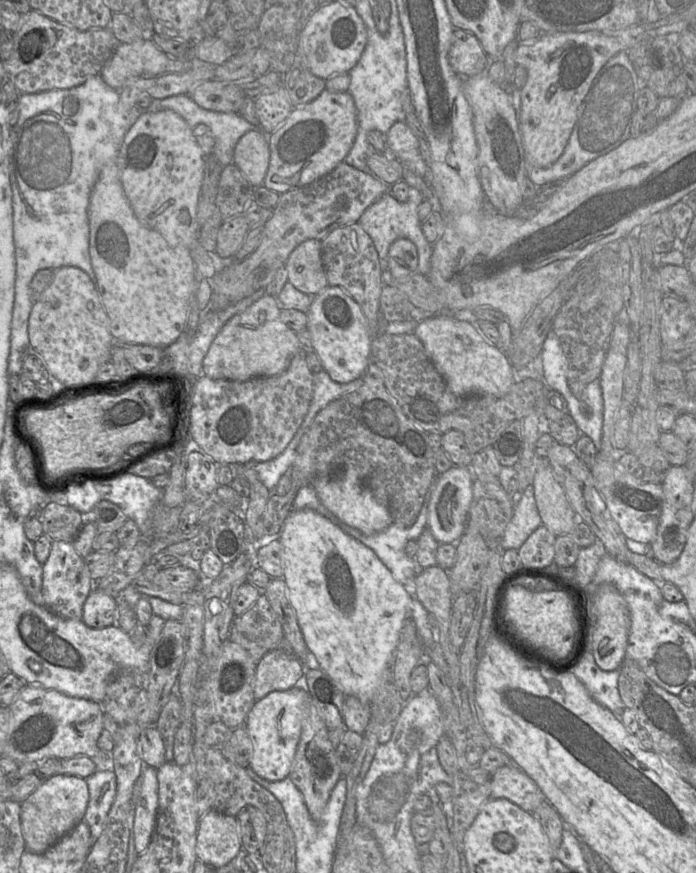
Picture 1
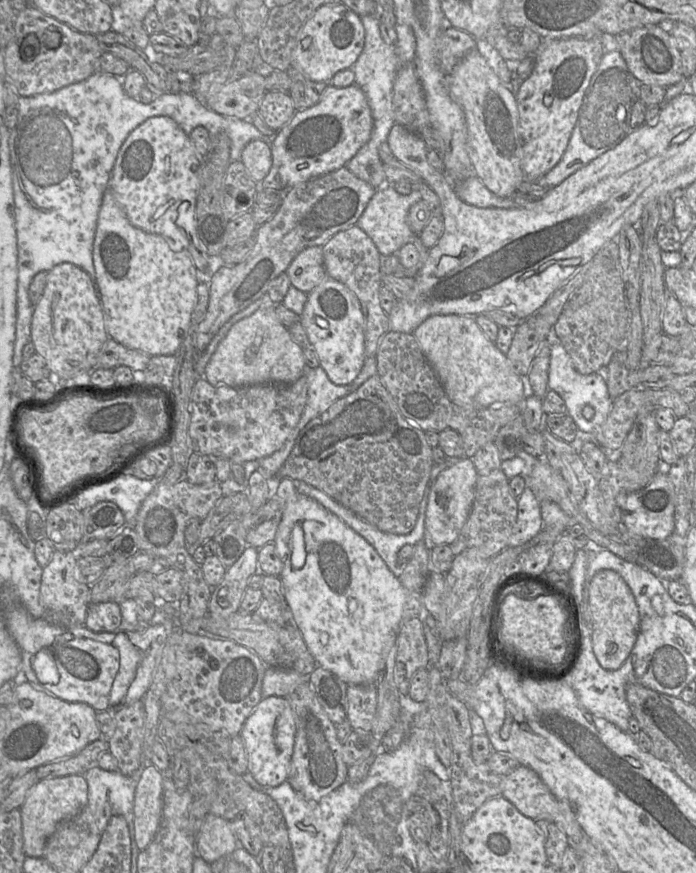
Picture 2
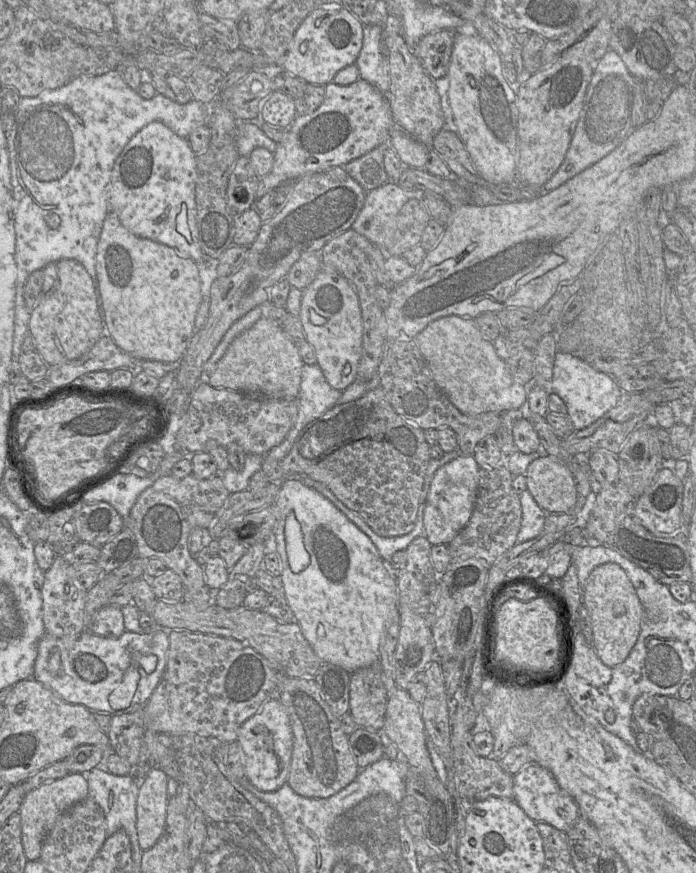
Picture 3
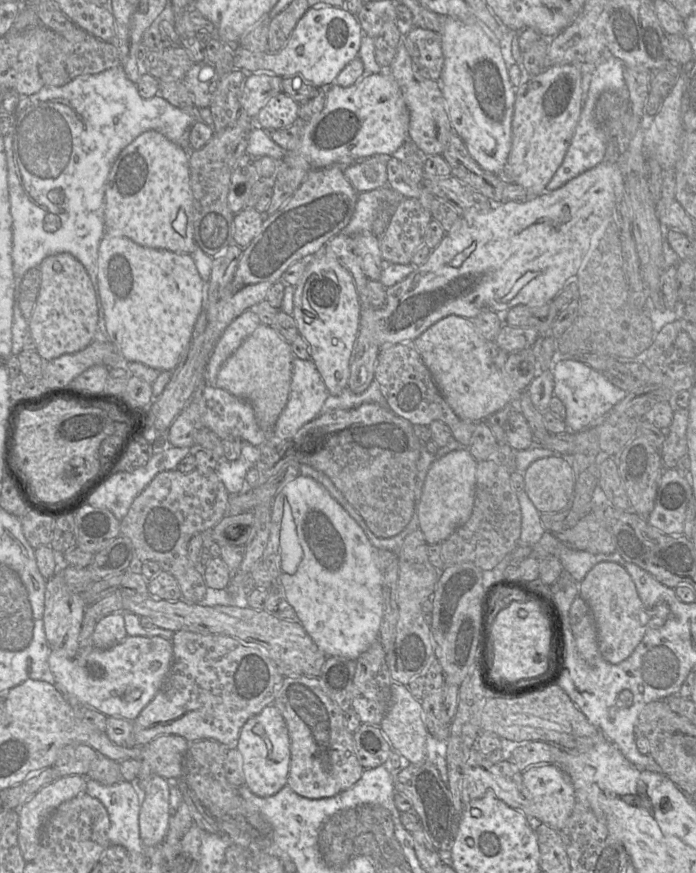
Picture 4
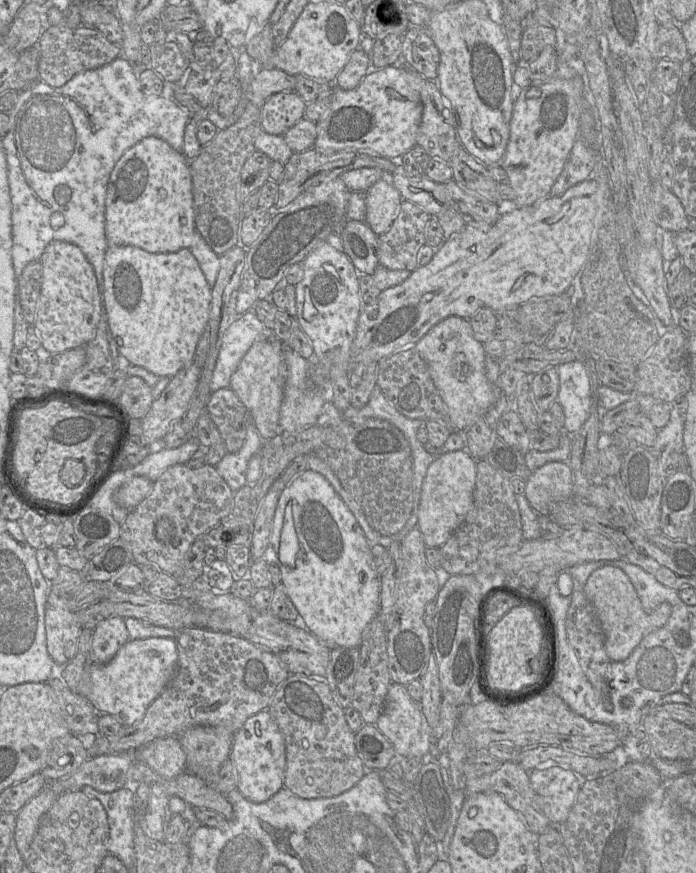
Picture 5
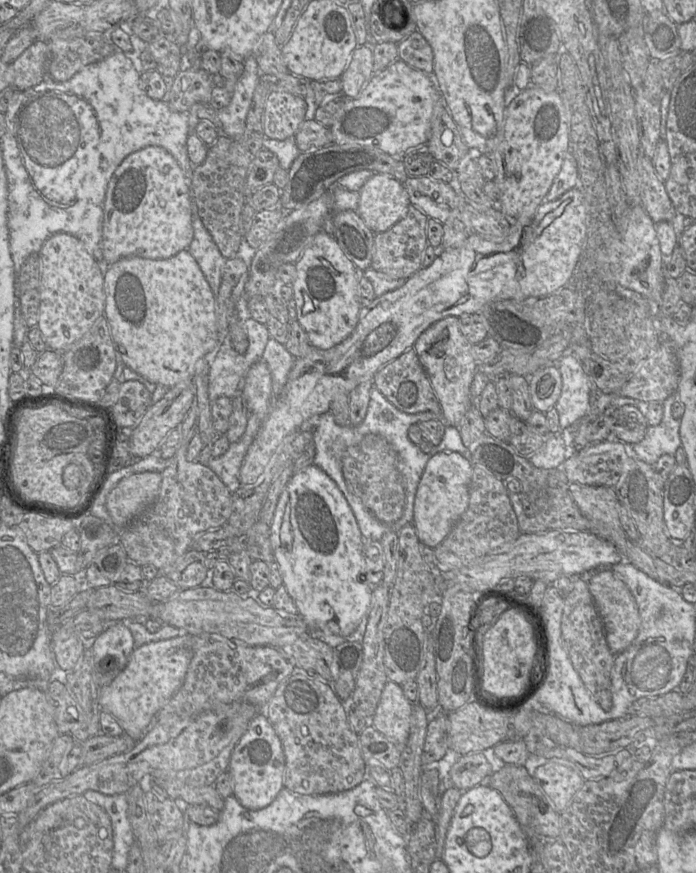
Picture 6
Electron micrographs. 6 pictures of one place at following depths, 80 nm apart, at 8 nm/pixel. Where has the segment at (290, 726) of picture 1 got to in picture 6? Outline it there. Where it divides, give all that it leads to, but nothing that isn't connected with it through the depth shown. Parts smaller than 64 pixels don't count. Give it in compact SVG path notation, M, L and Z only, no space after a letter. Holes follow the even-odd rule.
M258 712L234 747L228 771L233 778L233 795L249 810L260 810L271 804L284 788L285 757L281 741L265 712Z

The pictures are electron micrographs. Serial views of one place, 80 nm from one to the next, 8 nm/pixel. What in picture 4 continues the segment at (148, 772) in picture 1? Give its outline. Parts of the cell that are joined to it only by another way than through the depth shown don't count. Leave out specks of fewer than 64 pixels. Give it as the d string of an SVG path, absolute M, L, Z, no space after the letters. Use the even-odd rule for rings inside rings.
M154 774L144 791L139 814L140 837L145 846L155 846L165 839L172 814L170 784Z

